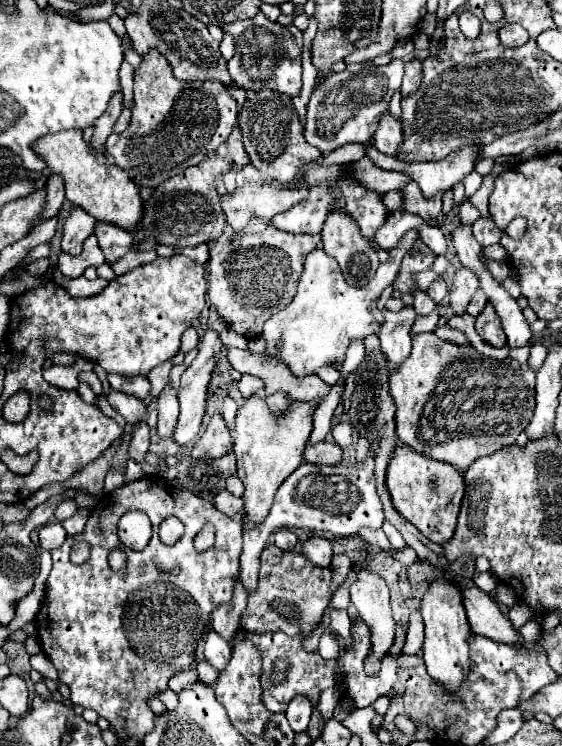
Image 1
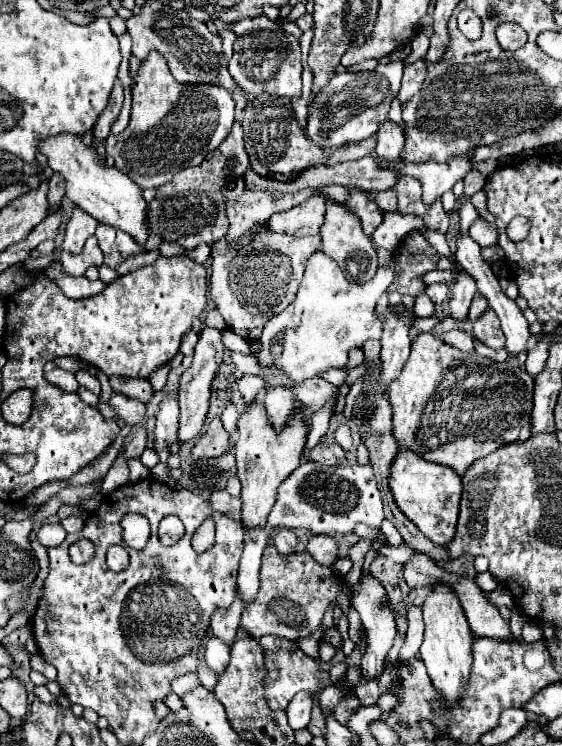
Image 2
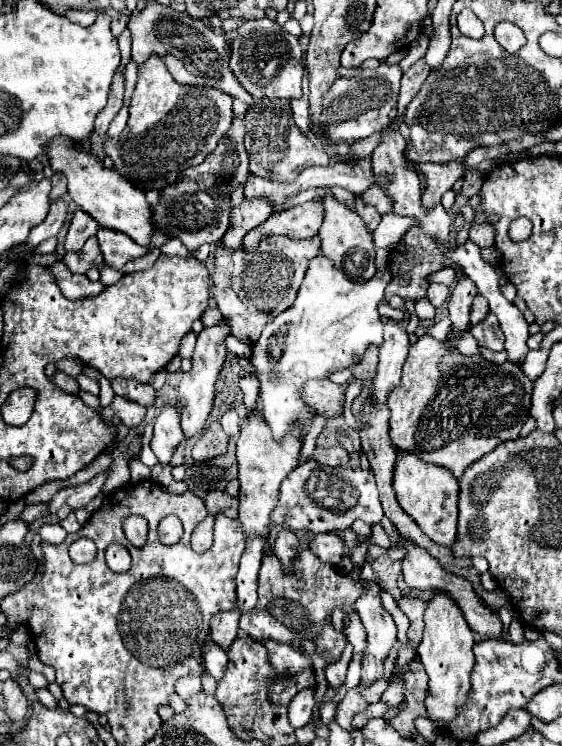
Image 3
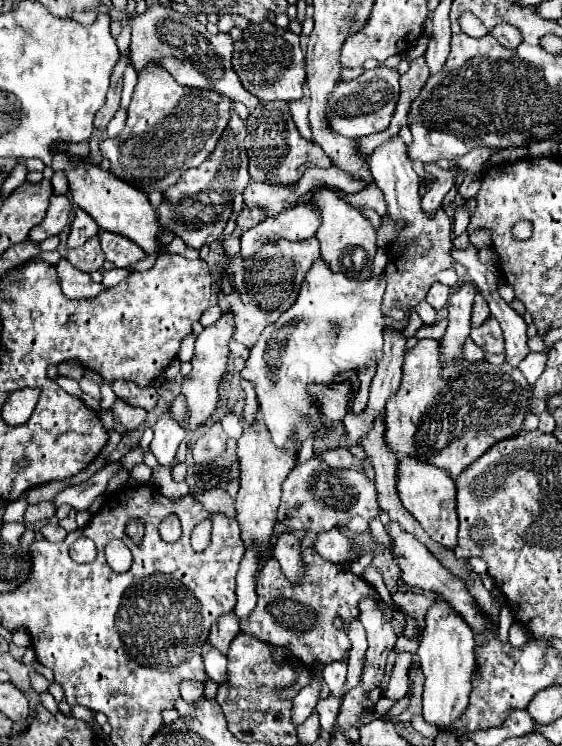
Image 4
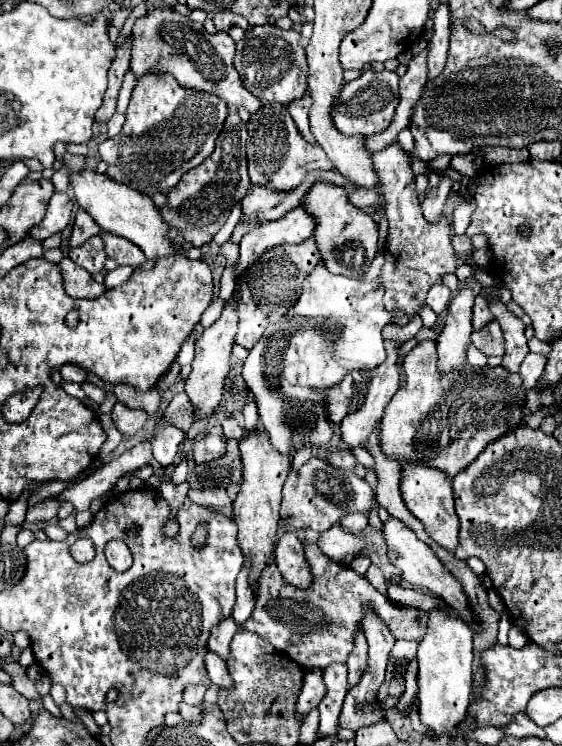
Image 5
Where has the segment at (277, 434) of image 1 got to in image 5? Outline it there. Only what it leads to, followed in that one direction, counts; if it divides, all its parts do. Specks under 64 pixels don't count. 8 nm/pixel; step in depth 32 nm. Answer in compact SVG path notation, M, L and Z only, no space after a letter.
M262 426L256 432L248 432L238 440L240 460L244 480L240 484L240 492L234 500L234 520L238 524L238 540L240 548L246 556L252 556L252 586L258 588L258 576L264 570L264 564L274 558L274 540L276 540L276 526L278 526L278 508L280 508L280 494L284 480L292 468L292 456L280 454L270 444L268 434Z

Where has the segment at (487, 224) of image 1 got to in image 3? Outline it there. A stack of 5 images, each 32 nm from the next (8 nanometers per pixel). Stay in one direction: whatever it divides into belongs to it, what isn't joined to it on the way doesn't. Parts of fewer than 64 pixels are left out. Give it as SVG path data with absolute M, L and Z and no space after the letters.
M480 222L478 226L474 224L474 226L470 228L470 240L476 242L480 248L492 246L492 244L494 244L494 228L488 226L486 222Z

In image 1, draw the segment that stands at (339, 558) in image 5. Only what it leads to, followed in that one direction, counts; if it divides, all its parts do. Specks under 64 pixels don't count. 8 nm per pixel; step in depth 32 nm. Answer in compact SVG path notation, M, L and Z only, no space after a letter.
M310 536L304 544L302 544L302 554L320 568L328 568L332 562L332 544L326 538L320 536Z

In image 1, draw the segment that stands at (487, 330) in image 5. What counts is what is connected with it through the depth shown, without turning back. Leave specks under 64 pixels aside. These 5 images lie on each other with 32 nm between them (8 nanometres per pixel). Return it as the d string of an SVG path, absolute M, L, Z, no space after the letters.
M488 302L484 306L484 310L478 314L476 318L476 332L492 346L496 348L502 348L506 346L506 334L502 330L502 324L500 324L500 318L494 310L494 306Z

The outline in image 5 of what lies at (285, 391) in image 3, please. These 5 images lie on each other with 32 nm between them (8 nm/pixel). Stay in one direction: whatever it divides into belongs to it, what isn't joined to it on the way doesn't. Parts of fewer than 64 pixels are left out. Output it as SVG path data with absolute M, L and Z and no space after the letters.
M320 262L304 280L302 294L298 302L280 318L278 324L272 324L264 330L262 338L250 350L242 378L254 392L254 400L258 404L260 422L266 428L272 446L282 454L294 454L302 448L308 436L324 436L324 446L328 446L334 424L328 422L324 414L324 392L350 372L372 370L384 362L384 342L382 342L382 328L392 322L392 316L386 312L382 304L384 286L380 278L376 280L358 280L346 278L340 274L330 274L326 266Z

